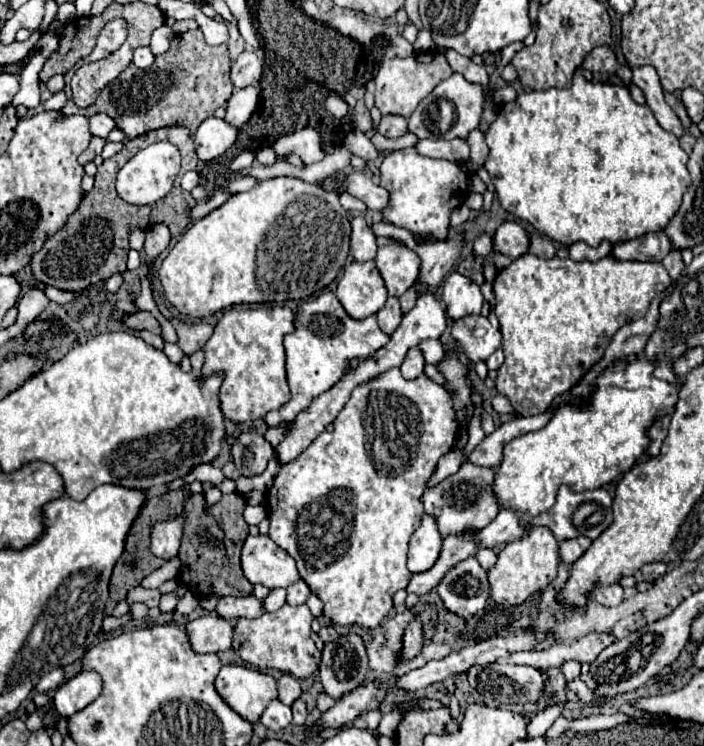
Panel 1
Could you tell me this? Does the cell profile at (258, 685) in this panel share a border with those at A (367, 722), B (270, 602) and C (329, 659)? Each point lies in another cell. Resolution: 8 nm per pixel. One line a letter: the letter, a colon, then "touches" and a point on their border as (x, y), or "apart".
A: apart
B: apart
C: apart

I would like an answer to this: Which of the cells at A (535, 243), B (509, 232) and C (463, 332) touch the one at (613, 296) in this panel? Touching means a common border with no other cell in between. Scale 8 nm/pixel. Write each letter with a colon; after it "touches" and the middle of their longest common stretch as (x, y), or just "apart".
A: touches (540, 257)
B: touches (519, 255)
C: touches (502, 336)

